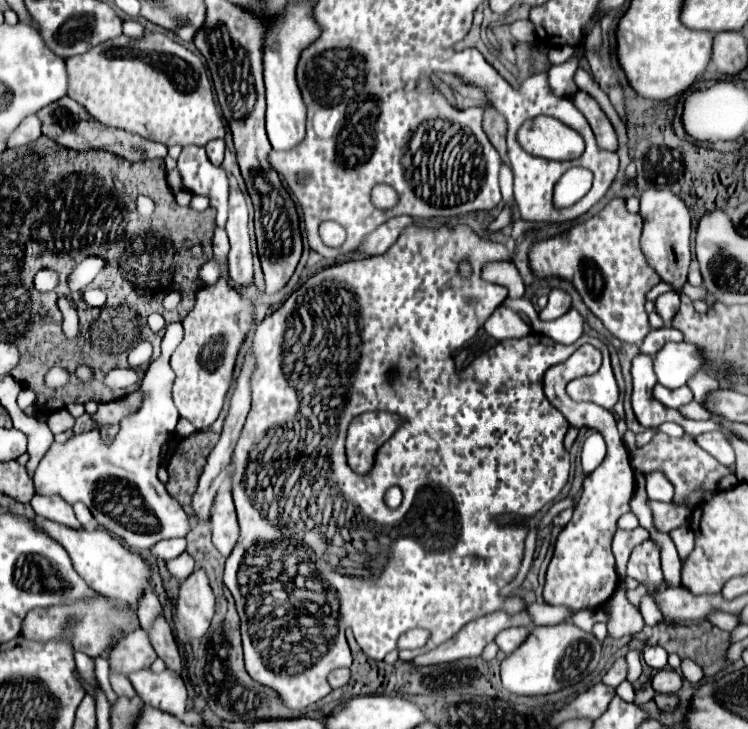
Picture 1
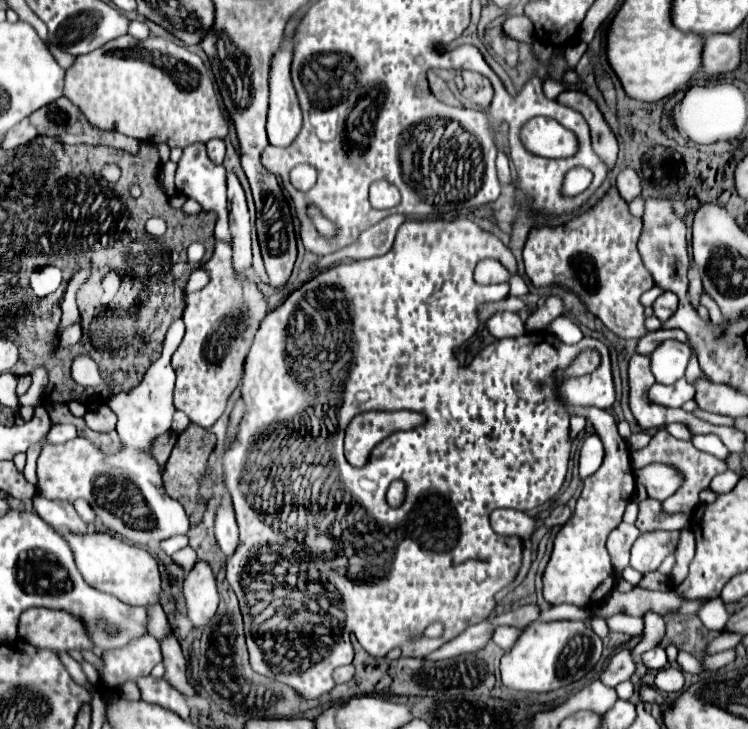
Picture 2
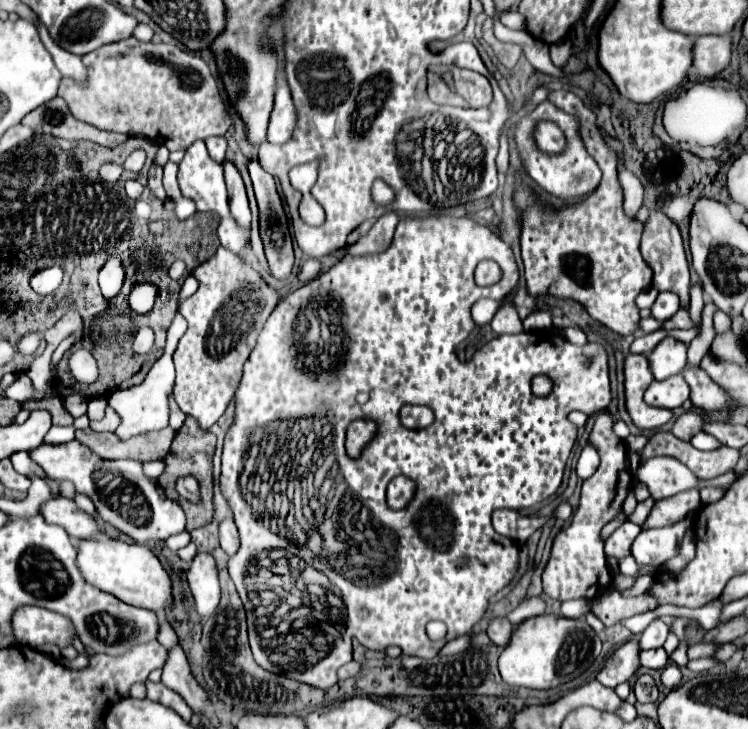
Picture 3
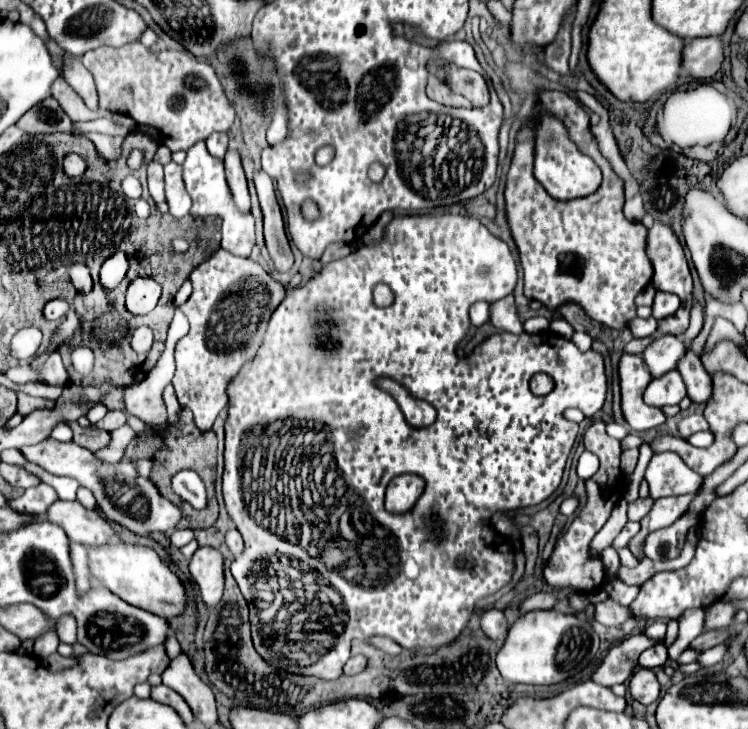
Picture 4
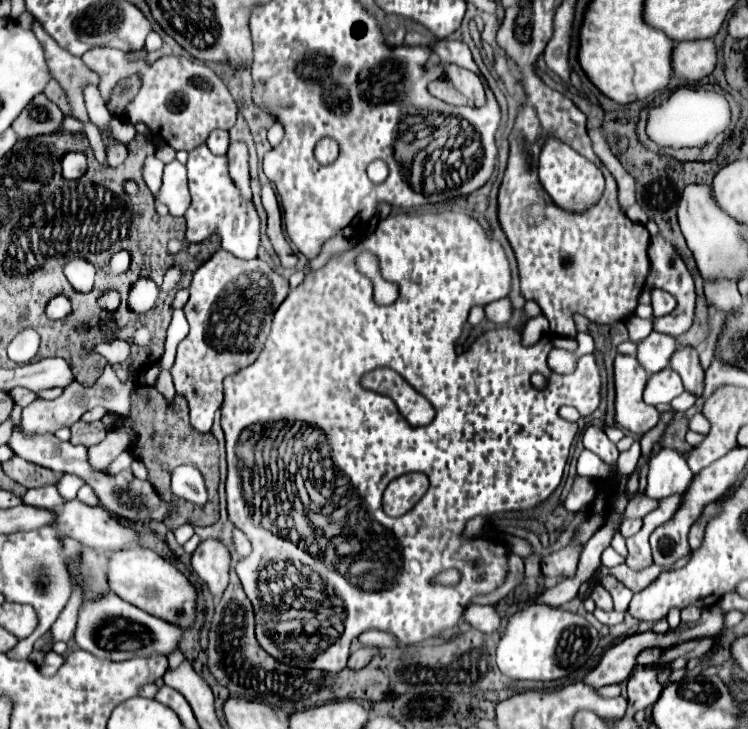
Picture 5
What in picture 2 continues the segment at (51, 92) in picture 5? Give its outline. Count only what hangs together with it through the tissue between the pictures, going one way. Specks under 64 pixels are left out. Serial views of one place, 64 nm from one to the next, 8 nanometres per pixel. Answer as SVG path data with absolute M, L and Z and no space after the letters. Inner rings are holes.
M120 36L110 40L98 50L78 56L76 64L66 72L64 96L100 130L116 130L136 140L168 144L170 148L186 148L194 142L208 142L210 138L224 138L228 134L228 120L222 114L214 82L200 56L188 52L164 38L136 40L132 36Z

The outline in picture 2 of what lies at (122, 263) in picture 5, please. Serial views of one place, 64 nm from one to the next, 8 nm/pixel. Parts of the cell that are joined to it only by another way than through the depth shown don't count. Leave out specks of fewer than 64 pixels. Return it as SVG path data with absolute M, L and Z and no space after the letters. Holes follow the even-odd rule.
M110 270L110 272L102 278L102 288L104 288L102 302L108 304L108 302L116 296L116 292L118 292L118 288L120 288L120 274L118 274L116 270Z

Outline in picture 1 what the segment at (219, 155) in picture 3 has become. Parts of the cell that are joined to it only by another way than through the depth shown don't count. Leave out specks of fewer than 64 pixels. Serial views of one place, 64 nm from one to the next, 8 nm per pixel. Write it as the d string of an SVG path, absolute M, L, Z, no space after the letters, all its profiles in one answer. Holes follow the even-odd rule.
M223 139L210 140L210 142L206 144L206 152L208 152L210 162L216 164L216 166L220 166L224 160L225 149L226 145Z

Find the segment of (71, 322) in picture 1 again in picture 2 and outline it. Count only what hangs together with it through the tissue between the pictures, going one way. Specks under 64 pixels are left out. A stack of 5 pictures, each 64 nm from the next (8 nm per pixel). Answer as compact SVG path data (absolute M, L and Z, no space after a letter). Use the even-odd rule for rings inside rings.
M73 324L66 328L60 339L60 346L66 347L68 345L75 345L82 337L82 327L80 324Z

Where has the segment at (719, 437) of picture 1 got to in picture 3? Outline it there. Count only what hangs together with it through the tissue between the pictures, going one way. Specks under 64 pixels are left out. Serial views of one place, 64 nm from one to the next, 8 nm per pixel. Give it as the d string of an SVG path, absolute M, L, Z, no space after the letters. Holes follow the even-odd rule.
M698 432L696 436L692 436L690 442L698 450L716 450L720 446L720 442L712 434L708 434L708 432Z

